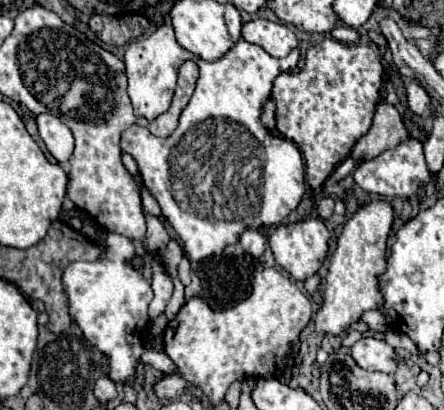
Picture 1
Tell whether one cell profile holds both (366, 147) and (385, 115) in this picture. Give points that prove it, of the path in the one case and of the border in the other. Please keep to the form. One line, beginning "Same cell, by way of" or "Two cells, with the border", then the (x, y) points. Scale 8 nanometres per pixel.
Same cell, by way of (373, 133)

